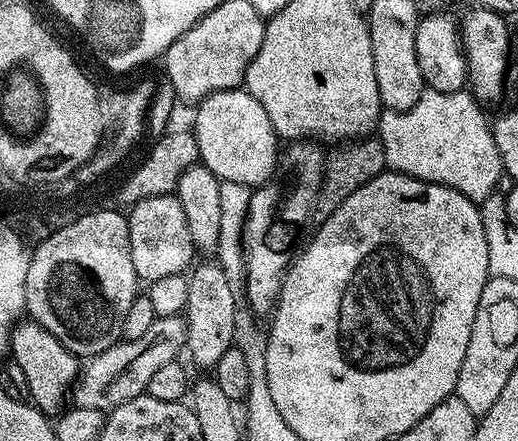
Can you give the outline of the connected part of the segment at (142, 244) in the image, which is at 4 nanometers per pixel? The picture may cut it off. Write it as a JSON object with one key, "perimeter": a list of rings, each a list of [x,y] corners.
{"perimeter":[[[161,194],[145,198],[129,207],[128,217],[132,268],[136,268],[136,276],[143,283],[149,284],[161,280],[164,276],[176,276],[191,269],[196,251],[192,244],[192,236],[188,232],[184,208],[180,208],[178,197],[174,194]]]}

